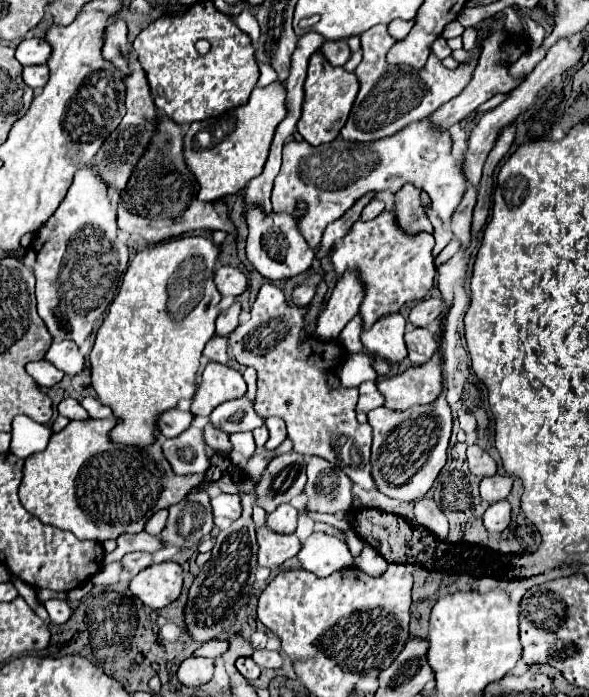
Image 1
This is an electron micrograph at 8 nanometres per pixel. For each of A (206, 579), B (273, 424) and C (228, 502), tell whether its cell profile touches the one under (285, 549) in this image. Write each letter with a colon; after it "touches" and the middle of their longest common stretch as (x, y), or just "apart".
A: touches (257, 545)
B: apart
C: apart

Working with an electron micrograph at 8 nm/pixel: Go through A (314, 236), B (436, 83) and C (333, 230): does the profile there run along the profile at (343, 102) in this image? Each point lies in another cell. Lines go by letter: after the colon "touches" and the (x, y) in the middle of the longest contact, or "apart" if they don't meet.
A: touches (321, 144)
B: touches (353, 102)
C: apart

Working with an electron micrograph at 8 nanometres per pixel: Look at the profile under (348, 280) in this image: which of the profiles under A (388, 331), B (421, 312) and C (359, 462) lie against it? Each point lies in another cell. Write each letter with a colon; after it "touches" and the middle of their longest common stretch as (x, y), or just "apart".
A: apart
B: apart
C: touches (319, 338)

